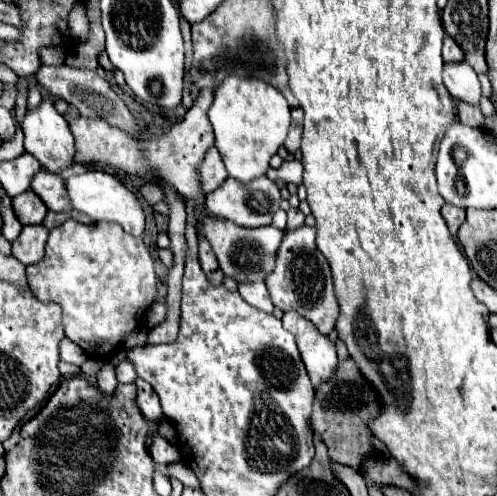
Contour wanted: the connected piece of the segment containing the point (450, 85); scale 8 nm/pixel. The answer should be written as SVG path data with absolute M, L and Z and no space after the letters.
M467 62L445 64L443 82L455 100L463 100L471 106L479 108L481 102L481 84L475 70Z

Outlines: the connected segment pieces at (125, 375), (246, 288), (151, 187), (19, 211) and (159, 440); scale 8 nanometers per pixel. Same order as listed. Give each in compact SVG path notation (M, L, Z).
M123 360L119 366L117 366L117 380L127 384L127 382L135 382L137 380L137 374L135 374L135 366L131 366L127 360Z
M263 280L259 282L243 282L239 284L239 294L255 308L263 310L263 312L273 312L273 302L269 298L269 292L263 284Z
M143 184L141 186L141 194L143 194L143 198L151 206L155 206L157 202L163 202L165 200L165 192L163 192L163 188L159 184Z
M25 190L23 194L15 196L13 210L21 224L41 224L47 214L47 206L37 198L33 190Z
M153 434L153 440L151 440L151 446L149 446L149 452L151 452L151 458L157 466L167 466L169 462L175 462L175 460L181 460L181 454L175 446L171 446L163 436L159 434Z

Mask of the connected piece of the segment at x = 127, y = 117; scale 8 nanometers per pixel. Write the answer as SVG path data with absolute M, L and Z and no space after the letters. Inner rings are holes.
M41 66L35 74L35 80L47 88L53 96L67 100L69 104L73 104L83 116L91 116L91 118L103 118L105 122L119 126L127 132L139 132L141 128L135 124L131 112L127 110L127 106L123 104L123 100L111 90L111 86L97 74L97 72L89 70L81 70L69 68L69 66Z

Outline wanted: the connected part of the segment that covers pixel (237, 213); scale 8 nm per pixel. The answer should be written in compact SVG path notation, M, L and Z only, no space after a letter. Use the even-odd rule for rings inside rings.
M267 176L255 178L247 184L243 184L239 180L233 180L233 178L227 178L215 192L207 194L207 204L205 206L207 206L207 212L213 218L229 220L229 222L235 222L235 224L245 226L245 228L261 228L261 226L271 224L273 214L279 210L279 200L281 200L279 188Z

